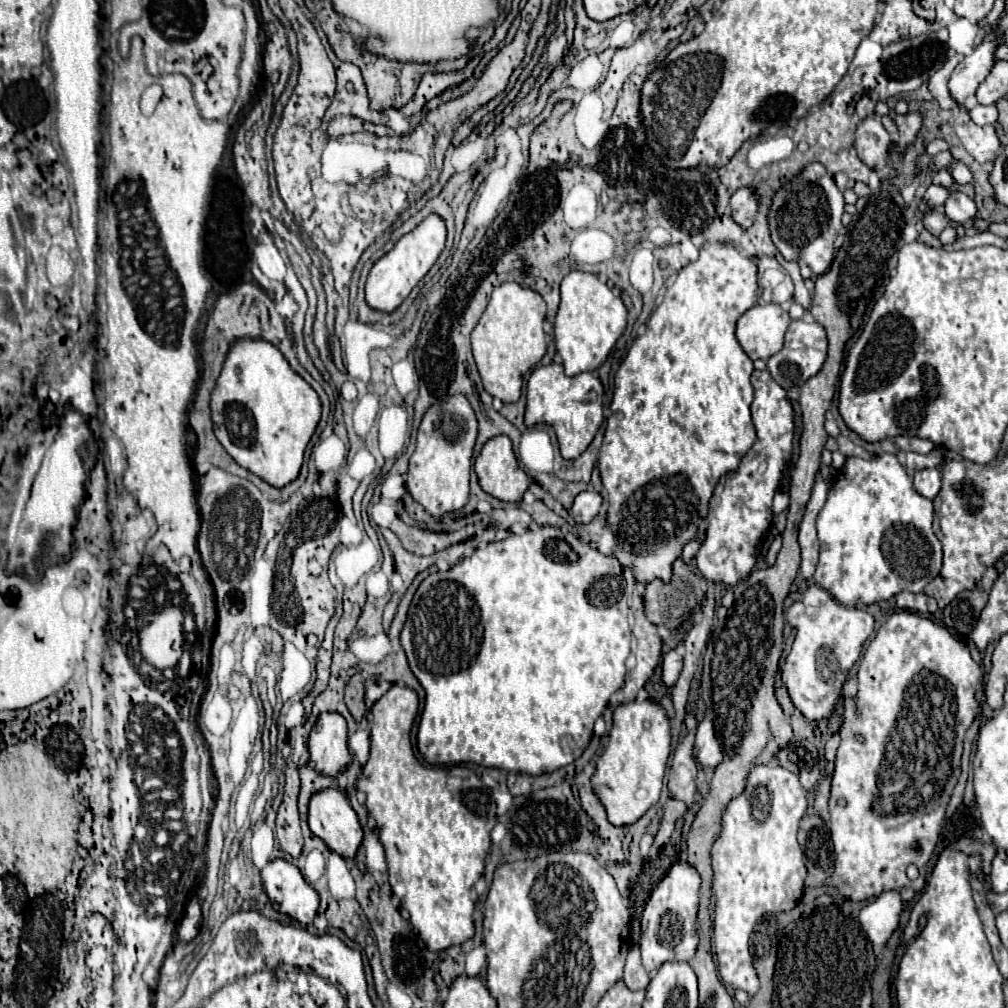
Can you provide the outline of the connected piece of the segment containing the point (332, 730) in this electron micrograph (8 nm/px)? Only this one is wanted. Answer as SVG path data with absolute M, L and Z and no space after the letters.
M322 713L308 737L310 759L316 765L316 771L322 775L336 777L352 763L348 751L346 721L340 713Z

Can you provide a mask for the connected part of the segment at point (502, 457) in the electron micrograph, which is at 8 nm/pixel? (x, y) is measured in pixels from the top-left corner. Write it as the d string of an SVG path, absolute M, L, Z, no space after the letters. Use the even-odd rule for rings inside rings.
M506 435L492 437L474 461L480 487L500 501L518 503L530 485L530 477L520 469L512 441Z

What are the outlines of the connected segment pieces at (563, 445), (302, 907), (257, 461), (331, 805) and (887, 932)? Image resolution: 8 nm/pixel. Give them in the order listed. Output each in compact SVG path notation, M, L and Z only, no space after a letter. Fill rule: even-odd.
M558 363L536 367L528 379L526 387L526 425L550 425L556 431L560 453L564 459L580 457L586 447L592 443L594 435L598 433L604 413L602 413L602 395L604 387L594 373L580 373L576 377L568 377L564 367Z
M274 859L262 869L264 891L270 901L278 905L280 913L290 915L300 925L310 925L318 913L320 897L314 893L314 887L306 883L300 869L286 861Z
M236 341L228 353L228 359L224 363L224 369L218 377L218 385L212 393L212 423L214 433L222 447L232 455L232 459L258 475L268 485L280 489L292 483L302 467L304 451L314 435L314 429L320 421L320 399L316 391L298 377L288 361L282 357L282 353L268 341Z
M324 789L316 795L312 795L310 799L310 813L308 813L308 825L310 831L320 837L326 847L334 853L338 853L344 859L354 859L356 851L362 843L362 827L358 821L358 815L354 813L354 809L350 807L346 795L338 789Z
M884 891L880 897L876 897L876 901L866 905L858 915L866 937L874 945L884 945L898 927L900 911L902 899L898 891Z

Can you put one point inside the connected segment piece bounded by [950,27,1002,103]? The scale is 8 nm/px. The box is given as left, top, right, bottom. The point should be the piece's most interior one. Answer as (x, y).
(972, 70)

